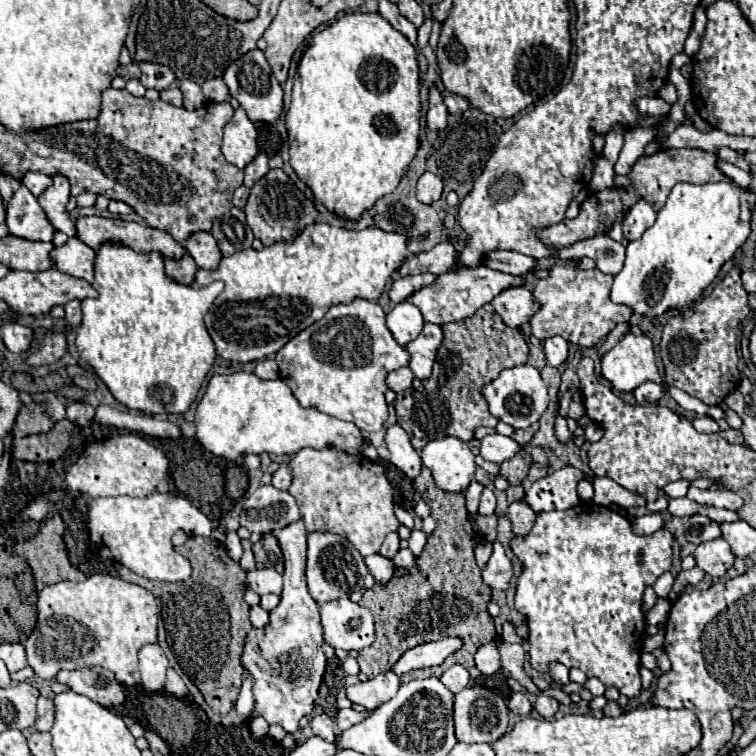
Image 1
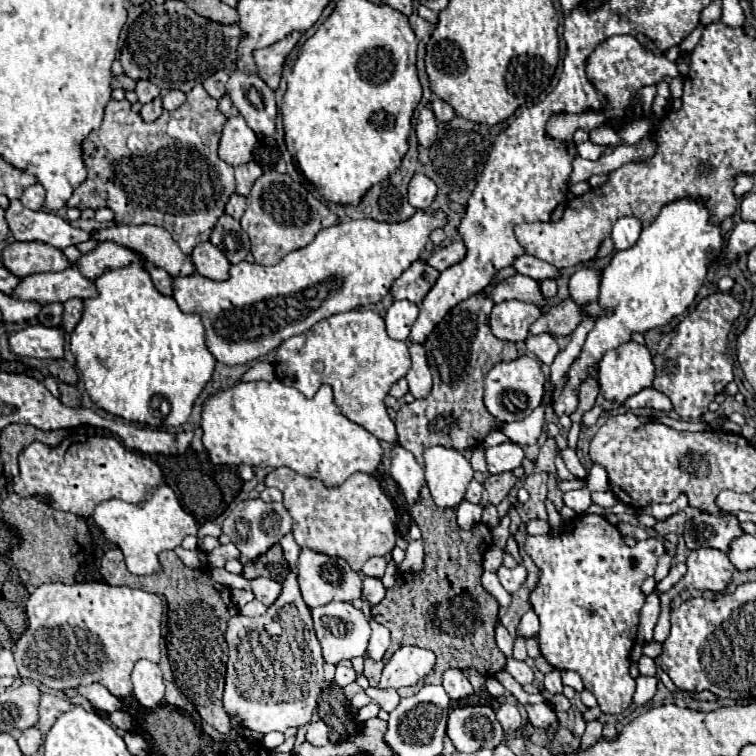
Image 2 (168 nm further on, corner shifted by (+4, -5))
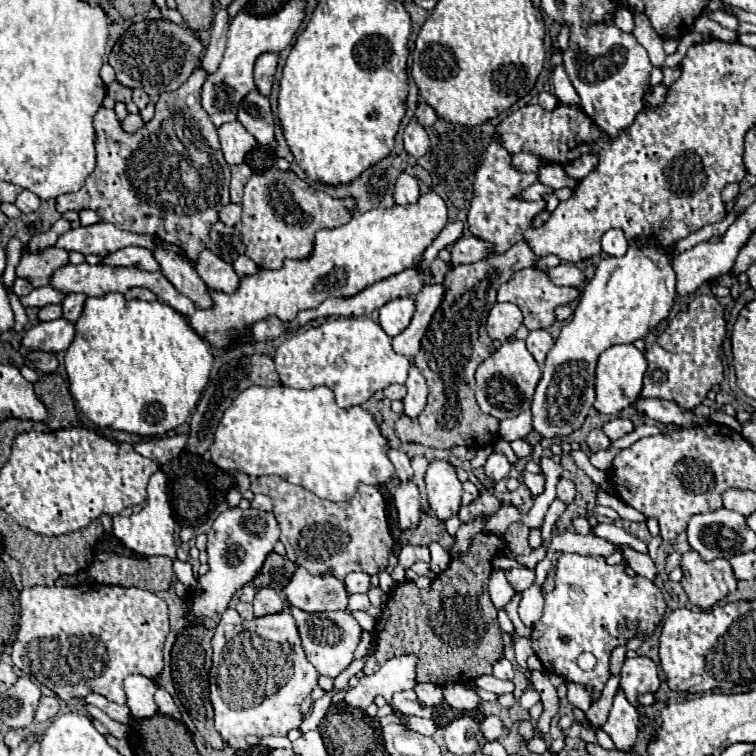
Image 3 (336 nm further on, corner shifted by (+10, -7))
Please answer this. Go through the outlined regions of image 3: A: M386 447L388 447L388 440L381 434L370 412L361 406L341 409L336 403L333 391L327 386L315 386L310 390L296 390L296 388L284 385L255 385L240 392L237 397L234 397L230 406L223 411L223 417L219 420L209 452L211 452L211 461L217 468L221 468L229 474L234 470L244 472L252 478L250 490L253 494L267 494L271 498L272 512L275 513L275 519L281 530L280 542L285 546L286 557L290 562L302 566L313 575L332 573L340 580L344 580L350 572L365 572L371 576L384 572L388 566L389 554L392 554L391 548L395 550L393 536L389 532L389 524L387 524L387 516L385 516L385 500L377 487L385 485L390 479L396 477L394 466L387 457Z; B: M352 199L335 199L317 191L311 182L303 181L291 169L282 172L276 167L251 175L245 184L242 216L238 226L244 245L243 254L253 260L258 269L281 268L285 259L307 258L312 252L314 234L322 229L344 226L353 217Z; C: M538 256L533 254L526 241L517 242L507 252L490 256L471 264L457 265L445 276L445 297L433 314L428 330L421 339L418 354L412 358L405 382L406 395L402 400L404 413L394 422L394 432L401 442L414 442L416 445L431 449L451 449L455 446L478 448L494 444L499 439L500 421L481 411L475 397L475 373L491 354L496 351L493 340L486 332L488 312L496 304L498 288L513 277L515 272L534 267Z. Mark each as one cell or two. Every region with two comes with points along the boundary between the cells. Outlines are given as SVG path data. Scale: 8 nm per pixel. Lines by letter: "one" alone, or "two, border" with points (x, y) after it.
A: two, border (252, 478), (264, 474), (280, 475), (331, 501), (348, 499), (362, 482), (376, 486)
B: one
C: two, border (411, 362), (424, 378), (427, 396), (418, 415), (411, 417), (403, 413)

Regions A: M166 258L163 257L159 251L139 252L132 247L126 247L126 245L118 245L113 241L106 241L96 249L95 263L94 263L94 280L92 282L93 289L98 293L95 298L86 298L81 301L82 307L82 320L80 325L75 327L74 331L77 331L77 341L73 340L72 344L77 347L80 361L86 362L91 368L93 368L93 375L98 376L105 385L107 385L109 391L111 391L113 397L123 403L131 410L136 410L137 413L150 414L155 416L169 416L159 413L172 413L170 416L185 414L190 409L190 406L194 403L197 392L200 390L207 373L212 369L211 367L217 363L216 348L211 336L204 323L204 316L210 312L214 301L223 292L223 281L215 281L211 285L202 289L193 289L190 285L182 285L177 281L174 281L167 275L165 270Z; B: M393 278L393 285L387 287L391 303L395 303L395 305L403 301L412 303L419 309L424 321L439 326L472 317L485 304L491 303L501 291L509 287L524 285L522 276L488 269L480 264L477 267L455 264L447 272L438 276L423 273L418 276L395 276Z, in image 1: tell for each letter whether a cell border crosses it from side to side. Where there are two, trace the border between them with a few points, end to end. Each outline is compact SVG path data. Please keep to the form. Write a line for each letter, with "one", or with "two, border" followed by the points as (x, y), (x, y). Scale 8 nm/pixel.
A: one
B: two, border (436, 276), (430, 283), (416, 288), (403, 300)

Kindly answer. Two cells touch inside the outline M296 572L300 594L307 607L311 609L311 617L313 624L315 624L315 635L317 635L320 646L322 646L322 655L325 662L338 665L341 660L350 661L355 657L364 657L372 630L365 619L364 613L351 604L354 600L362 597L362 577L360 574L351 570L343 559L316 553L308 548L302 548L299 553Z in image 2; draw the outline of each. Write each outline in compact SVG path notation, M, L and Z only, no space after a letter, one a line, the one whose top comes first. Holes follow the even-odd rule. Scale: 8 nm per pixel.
M302 548L297 561L297 581L300 594L310 609L325 606L331 602L350 602L362 597L362 577L349 568L341 558Z
M331 602L325 606L312 608L311 617L315 624L315 635L322 646L322 655L325 662L338 665L341 660L365 656L368 648L369 637L372 630L364 613L355 608L350 602Z

